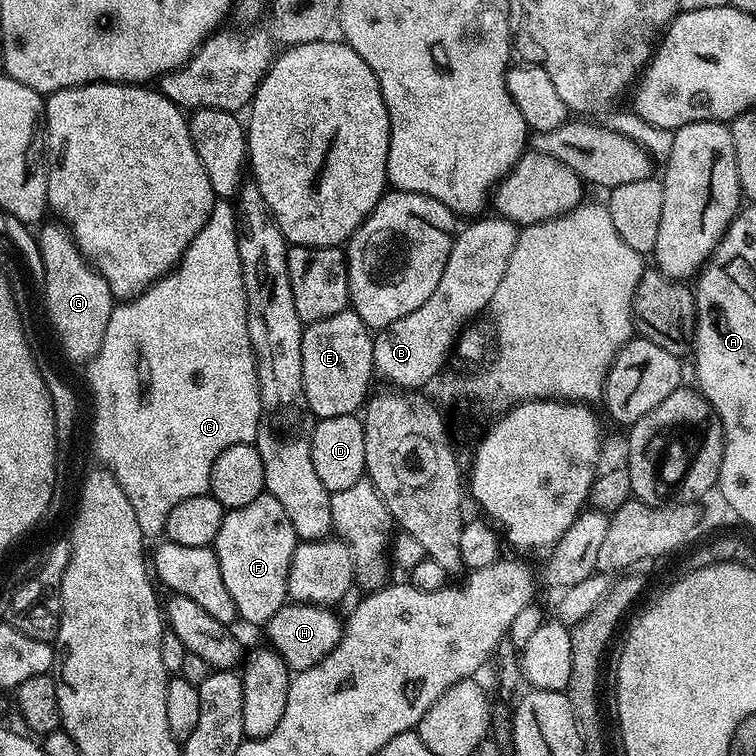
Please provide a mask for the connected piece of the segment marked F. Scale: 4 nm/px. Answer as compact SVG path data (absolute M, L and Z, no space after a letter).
M268 491L261 492L254 502L246 502L246 506L229 508L222 518L222 526L216 535L216 557L222 570L222 582L226 582L226 590L230 590L230 598L234 598L236 615L248 624L267 625L269 618L289 599L288 571L290 558L294 554L298 537L294 526L290 526L290 518L286 510L282 510L282 502L274 498Z

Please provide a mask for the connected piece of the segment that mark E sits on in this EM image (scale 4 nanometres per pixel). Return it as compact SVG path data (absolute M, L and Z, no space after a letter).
M345 310L338 314L330 314L330 318L322 318L318 322L307 325L302 334L302 386L306 390L306 402L310 406L316 420L338 418L339 416L355 416L365 407L369 399L368 387L374 381L374 336L358 318L358 314Z

